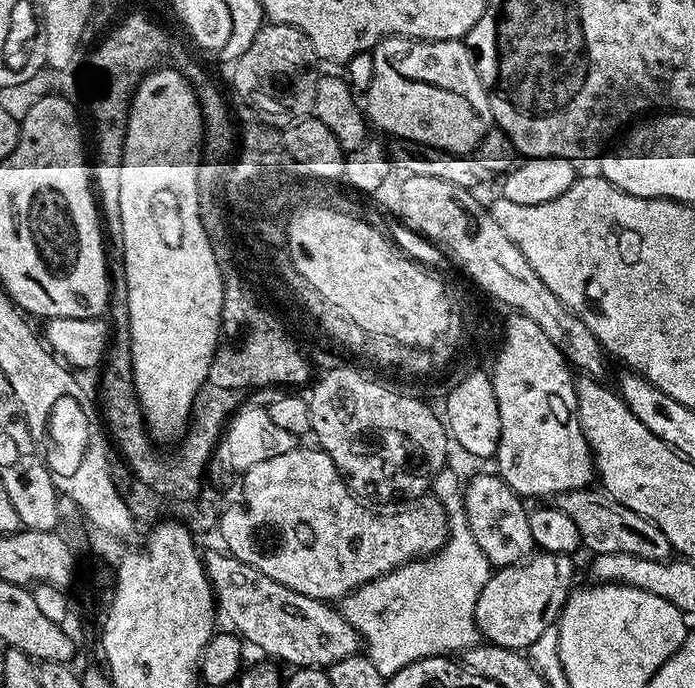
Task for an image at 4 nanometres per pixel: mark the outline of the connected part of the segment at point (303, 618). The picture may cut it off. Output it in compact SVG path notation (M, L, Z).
M219 550L220 552L207 552L203 553L202 559L204 561L204 569L208 575L209 582L212 583L212 595L216 597L216 607L218 609L219 615L224 616L229 620L231 631L235 632L237 636L240 637L241 641L253 644L256 648L261 648L265 652L265 657L271 658L273 661L281 662L280 660L285 660L286 663L292 664L288 666L295 666L296 668L322 668L327 669L328 665L338 662L342 658L347 656L355 656L361 651L362 641L360 638L360 633L354 630L354 626L351 622L345 618L343 611L337 610L336 612L331 603L315 600L310 598L306 594L298 594L298 590L290 590L290 586L282 586L282 582L274 582L274 578L266 578L266 574L262 574L262 570L258 570L254 566L250 566L246 562L242 562L237 556L232 555L231 552L227 550Z

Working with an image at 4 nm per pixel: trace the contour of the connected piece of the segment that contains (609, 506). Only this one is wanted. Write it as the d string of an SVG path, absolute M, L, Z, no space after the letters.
M592 490L581 491L579 496L580 543L585 549L589 548L589 553L625 552L647 560L669 559L670 545L668 539L662 534L662 530L658 530L658 526L654 526L646 518L634 514L634 510L615 503L611 499L599 500Z

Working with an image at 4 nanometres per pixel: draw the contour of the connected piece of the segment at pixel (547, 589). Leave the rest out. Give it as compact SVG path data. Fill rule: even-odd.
M541 553L537 557L493 571L493 576L478 588L476 627L487 643L527 650L559 619L574 586L568 581L572 558L567 553Z

